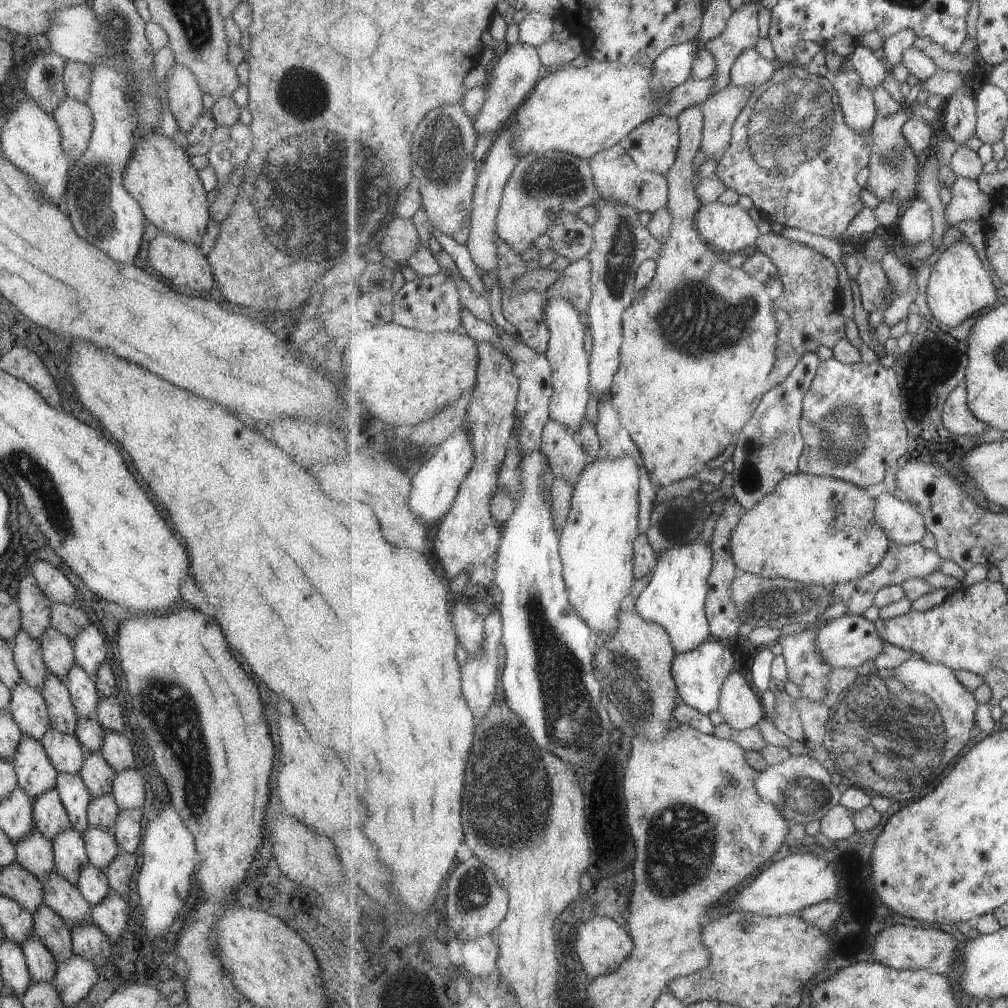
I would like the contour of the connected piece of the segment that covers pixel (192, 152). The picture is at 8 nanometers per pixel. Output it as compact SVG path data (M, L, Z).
M204 108L193 130L184 134L178 143L190 157L206 155L211 147L210 136L215 126L217 124L212 120L209 110Z

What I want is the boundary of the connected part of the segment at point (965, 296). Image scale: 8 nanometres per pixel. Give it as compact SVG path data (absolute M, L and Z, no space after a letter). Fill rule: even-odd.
M964 238L951 244L941 254L941 259L935 264L929 281L925 300L935 317L949 328L961 326L967 318L997 302L997 288L993 284L989 270L983 264L982 256L975 250L975 246Z

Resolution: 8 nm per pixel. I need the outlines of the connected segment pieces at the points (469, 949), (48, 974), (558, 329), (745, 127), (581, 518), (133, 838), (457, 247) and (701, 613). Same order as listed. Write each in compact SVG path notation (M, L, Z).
M485 935L462 946L463 966L475 977L488 977L498 968L499 946L495 944L493 936Z
M35 935L29 936L21 946L30 980L50 983L55 974L57 964L51 953Z
M551 296L546 299L545 322L550 330L550 342L546 356L554 370L555 394L550 406L550 418L568 428L568 432L578 433L587 416L587 404L591 400L590 355L585 350L587 336L585 317L567 298Z
M810 62L804 66L794 66L793 64L778 65L775 69L775 75L762 86L752 92L751 99L747 102L745 109L739 114L739 118L733 126L731 144L727 146L726 154L723 154L723 159L718 162L715 175L723 180L727 189L734 190L738 195L751 198L754 206L761 214L762 218L768 218L771 223L779 223L782 226L793 227L806 231L813 235L826 237L827 239L835 239L841 241L844 239L845 230L849 228L849 224L853 222L853 218L867 208L861 192L864 188L859 186L859 182L855 180L860 170L865 167L870 167L870 159L872 154L873 136L872 132L859 132L853 130L843 114L843 106L839 101L838 93L836 92L831 76L819 76L817 74L817 64Z
M634 456L620 459L602 458L593 461L581 473L575 486L570 513L562 531L561 554L564 562L564 576L570 590L570 601L577 608L580 617L594 630L595 638L614 635L619 628L623 600L630 596L634 577L634 544L640 530L640 478L642 467Z
M141 810L119 811L113 823L112 835L123 853L135 855L141 842Z
M430 224L430 232L441 249L452 258L462 278L466 280L466 282L469 282L469 286L473 288L473 292L484 295L485 286L481 280L481 276L477 272L476 265L470 257L466 243L458 244L452 237L446 235L444 232L440 232L432 224Z
M711 531L692 544L665 551L651 574L651 582L635 603L636 610L645 620L659 623L667 630L677 656L695 650L712 634L710 619L706 615L709 580L714 568L710 533Z

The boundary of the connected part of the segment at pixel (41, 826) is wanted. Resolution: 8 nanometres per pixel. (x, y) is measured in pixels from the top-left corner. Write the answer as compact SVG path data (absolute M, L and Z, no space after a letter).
M54 788L33 799L32 825L50 841L61 831L71 828L66 810Z

